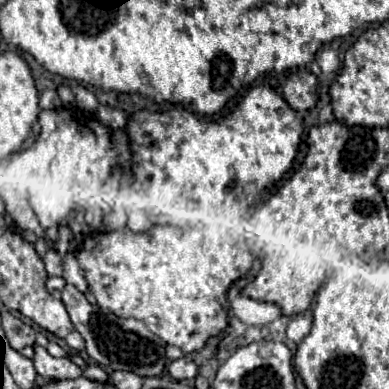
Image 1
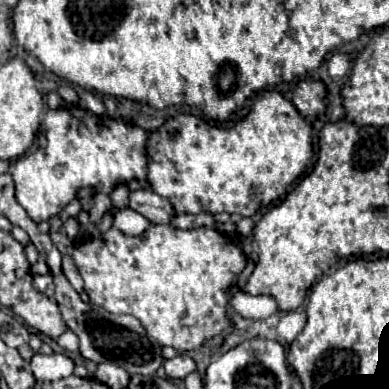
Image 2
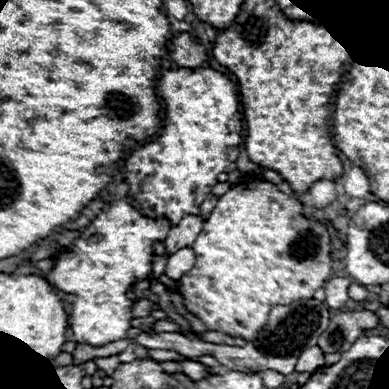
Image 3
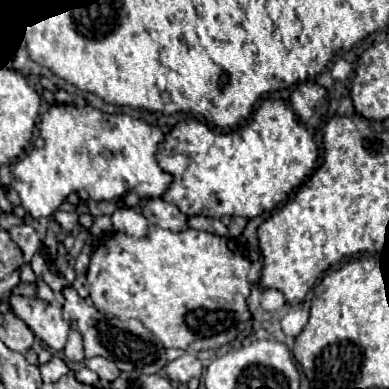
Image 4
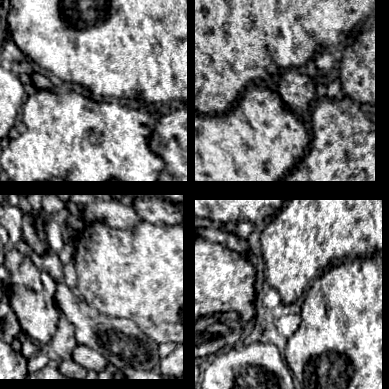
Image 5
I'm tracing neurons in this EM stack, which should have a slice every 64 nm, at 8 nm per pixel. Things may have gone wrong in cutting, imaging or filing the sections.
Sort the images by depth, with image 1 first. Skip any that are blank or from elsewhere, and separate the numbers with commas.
1, 2, 3, 4, 5

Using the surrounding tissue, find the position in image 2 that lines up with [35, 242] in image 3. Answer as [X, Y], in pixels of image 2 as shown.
[64, 78]

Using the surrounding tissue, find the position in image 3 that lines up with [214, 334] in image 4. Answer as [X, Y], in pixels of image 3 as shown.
[322, 248]

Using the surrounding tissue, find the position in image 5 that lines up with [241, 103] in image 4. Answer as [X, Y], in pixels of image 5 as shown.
[225, 87]

